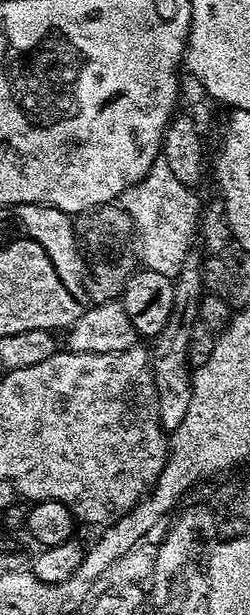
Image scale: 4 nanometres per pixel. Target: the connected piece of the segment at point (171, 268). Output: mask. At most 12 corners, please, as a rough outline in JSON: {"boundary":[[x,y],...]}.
{"boundary":[[160,156],[119,197],[142,265],[172,280],[201,213]]}

